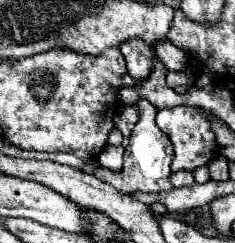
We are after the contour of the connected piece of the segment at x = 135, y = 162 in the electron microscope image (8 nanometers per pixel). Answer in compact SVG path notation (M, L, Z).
M143 97L137 99L133 105L139 109L139 121L133 127L131 137L129 137L129 145L125 149L125 165L123 165L123 169L113 173L109 169L99 167L95 171L95 177L99 177L103 183L109 183L117 191L123 191L123 193L133 193L137 189L143 189L147 193L171 191L173 185L169 181L169 177L171 177L171 167L169 165L173 161L173 145L171 145L169 137L155 123L157 109Z

